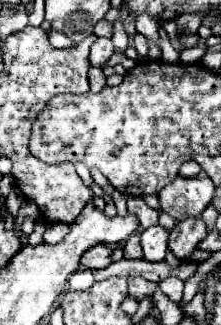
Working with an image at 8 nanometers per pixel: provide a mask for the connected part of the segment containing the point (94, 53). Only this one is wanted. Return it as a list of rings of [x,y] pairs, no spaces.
[[[99,37],[99,39],[93,43],[93,47],[91,47],[89,63],[91,63],[91,67],[103,67],[103,65],[109,61],[111,55],[113,55],[113,43],[111,43],[111,39]]]

